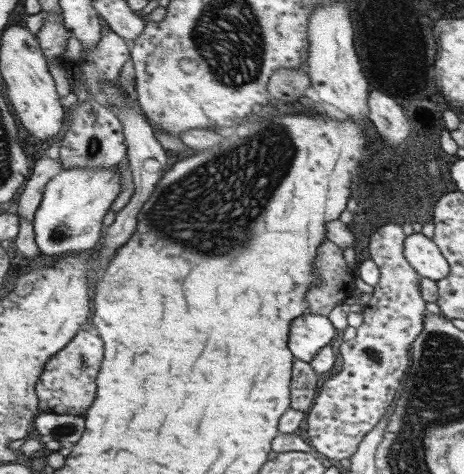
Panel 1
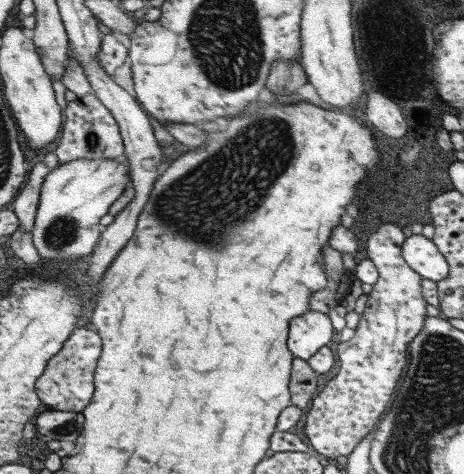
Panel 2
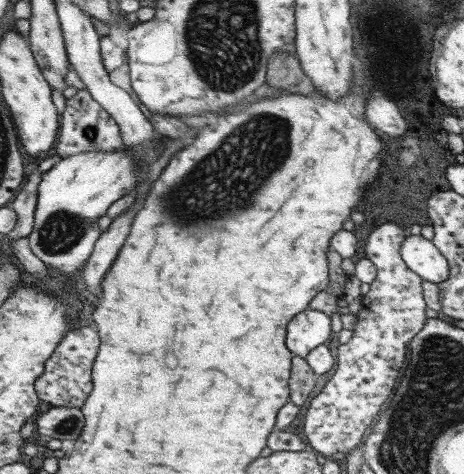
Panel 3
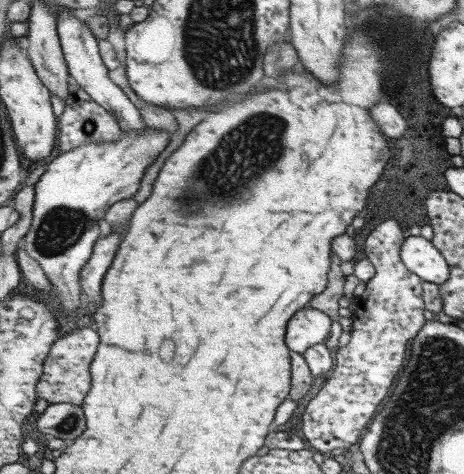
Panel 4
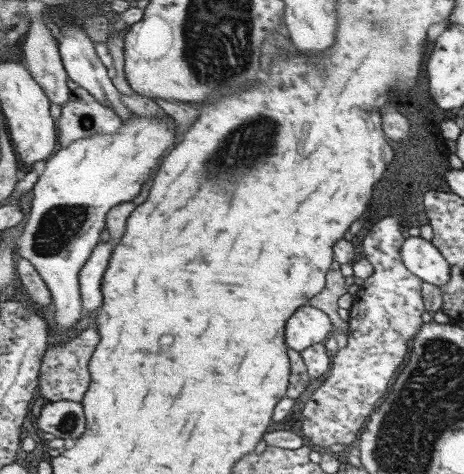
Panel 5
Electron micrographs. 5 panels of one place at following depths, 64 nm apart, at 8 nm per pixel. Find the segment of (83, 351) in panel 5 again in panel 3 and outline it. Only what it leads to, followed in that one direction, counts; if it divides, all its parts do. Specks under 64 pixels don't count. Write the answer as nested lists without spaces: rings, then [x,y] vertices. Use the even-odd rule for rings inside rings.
[[[79,327],[67,333],[58,350],[46,362],[46,370],[38,378],[39,398],[50,406],[83,408],[93,390],[93,368],[99,354],[99,332],[90,327]]]

